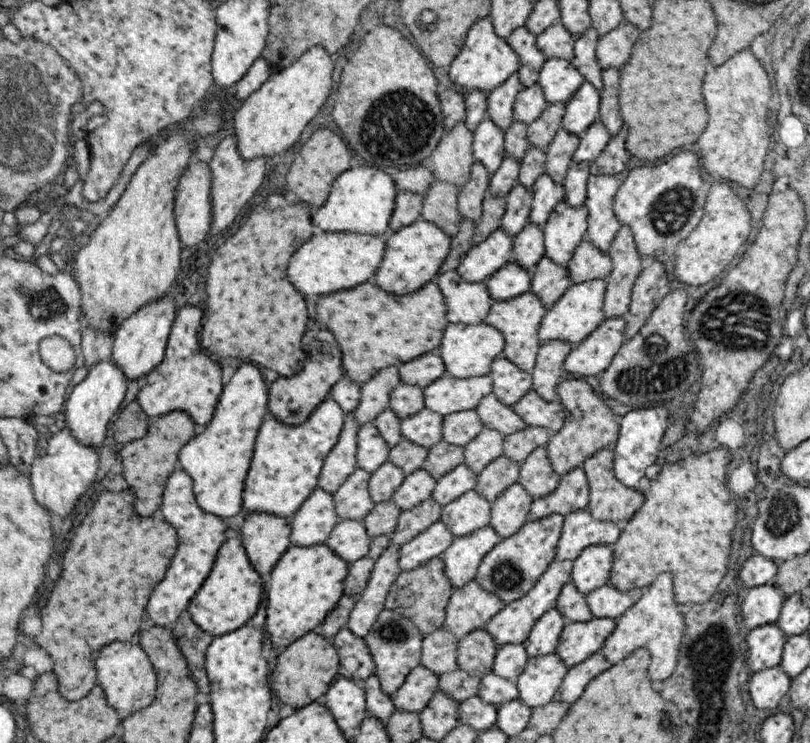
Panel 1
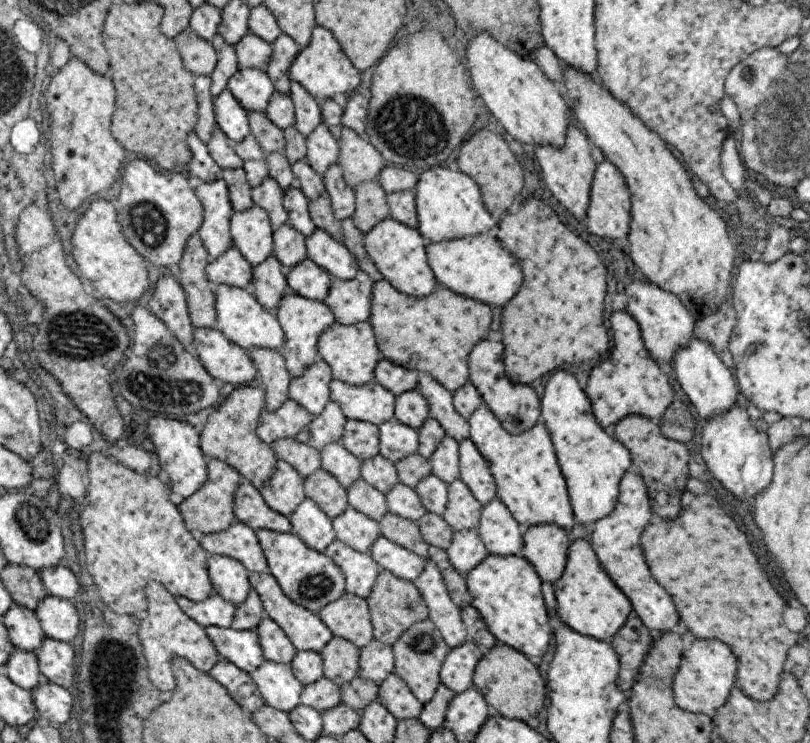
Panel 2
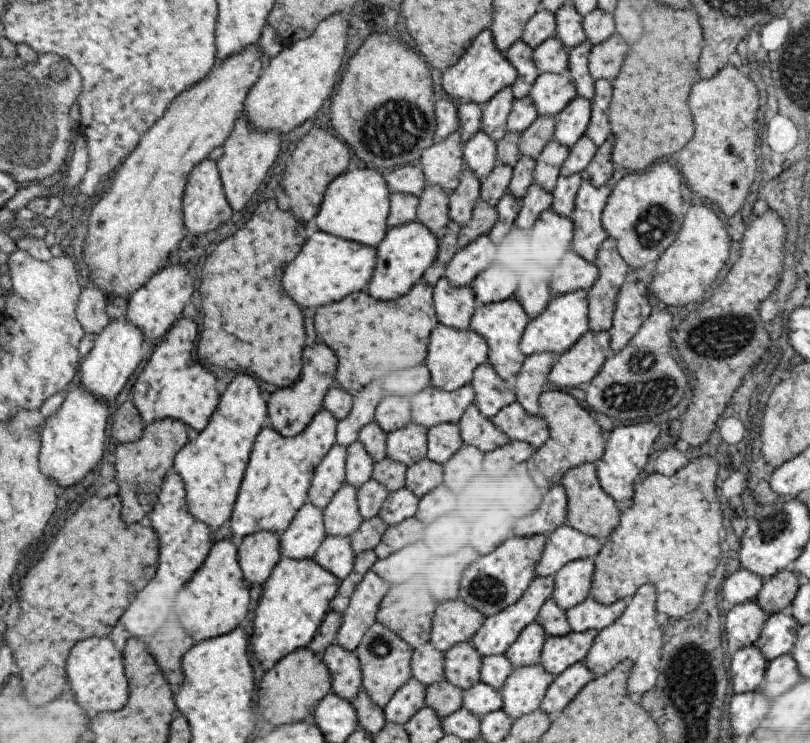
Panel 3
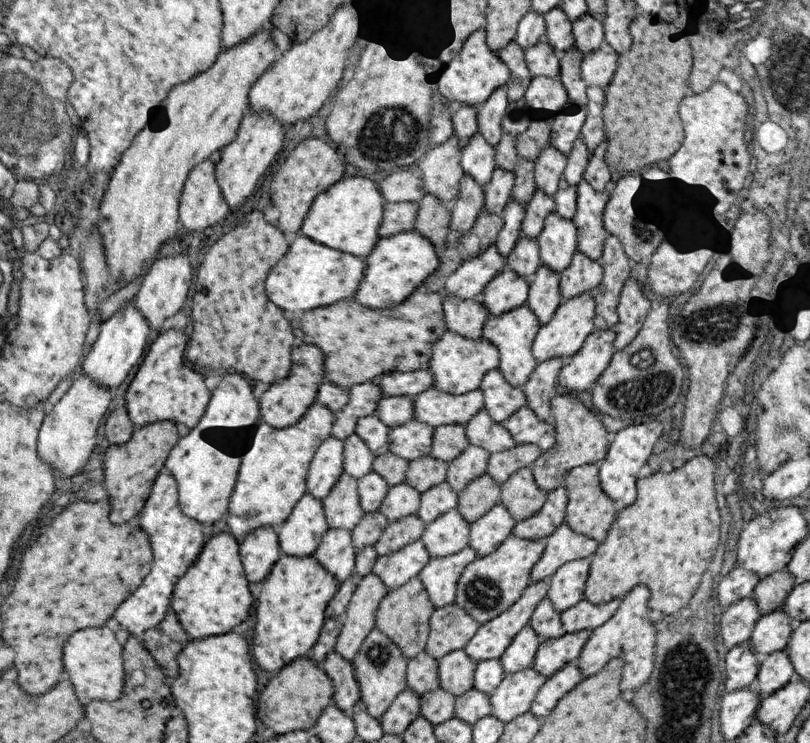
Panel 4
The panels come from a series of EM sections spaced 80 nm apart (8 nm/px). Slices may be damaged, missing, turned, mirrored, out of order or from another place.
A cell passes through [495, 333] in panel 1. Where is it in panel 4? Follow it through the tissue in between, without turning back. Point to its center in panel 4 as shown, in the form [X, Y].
[459, 362]

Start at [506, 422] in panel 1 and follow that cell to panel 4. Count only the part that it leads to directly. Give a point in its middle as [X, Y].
[482, 432]

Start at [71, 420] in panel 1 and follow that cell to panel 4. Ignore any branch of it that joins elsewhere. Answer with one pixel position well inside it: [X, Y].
[122, 342]

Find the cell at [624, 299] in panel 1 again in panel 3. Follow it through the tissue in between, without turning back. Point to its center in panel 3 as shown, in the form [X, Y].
[612, 271]

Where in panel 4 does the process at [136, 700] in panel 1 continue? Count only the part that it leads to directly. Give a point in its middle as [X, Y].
[95, 661]

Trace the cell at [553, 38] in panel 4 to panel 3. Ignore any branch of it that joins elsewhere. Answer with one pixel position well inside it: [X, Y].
[569, 23]

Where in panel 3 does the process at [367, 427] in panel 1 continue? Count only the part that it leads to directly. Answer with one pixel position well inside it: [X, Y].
[359, 463]

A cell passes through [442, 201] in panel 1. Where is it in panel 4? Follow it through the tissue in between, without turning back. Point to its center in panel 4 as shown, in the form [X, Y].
[432, 220]

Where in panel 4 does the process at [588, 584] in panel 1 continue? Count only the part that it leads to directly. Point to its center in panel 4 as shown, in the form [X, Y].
[566, 584]

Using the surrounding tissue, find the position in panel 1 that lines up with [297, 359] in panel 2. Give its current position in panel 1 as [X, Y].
[520, 359]

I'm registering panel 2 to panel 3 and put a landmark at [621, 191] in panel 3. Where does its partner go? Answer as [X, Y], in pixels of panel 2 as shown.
[188, 191]

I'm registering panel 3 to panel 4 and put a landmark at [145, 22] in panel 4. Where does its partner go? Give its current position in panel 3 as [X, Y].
[146, 23]

